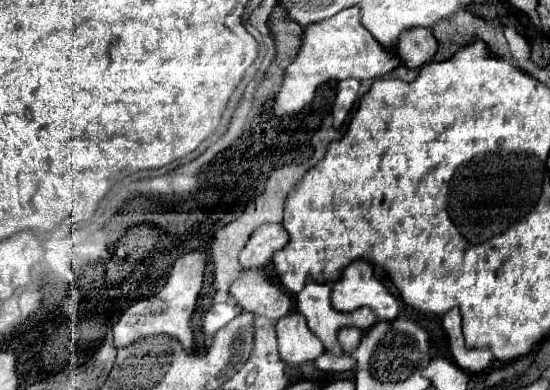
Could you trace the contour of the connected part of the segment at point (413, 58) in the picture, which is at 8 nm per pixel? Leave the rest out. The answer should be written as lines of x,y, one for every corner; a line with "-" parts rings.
425,27
405,31
397,41
395,53
409,69
419,69
431,63
437,53
437,41
433,37
433,31

